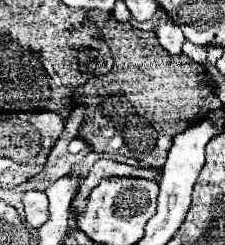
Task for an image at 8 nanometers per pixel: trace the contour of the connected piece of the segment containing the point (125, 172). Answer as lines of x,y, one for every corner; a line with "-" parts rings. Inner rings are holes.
98,159
88,177
84,179
78,195
74,197
72,201
72,211
82,211
86,207
86,197
90,195
92,187
98,185
98,181
102,177
144,177
144,179
156,179
160,177
160,169
158,167
130,167
130,165
124,165
124,163
116,163
116,161
110,161
110,159

